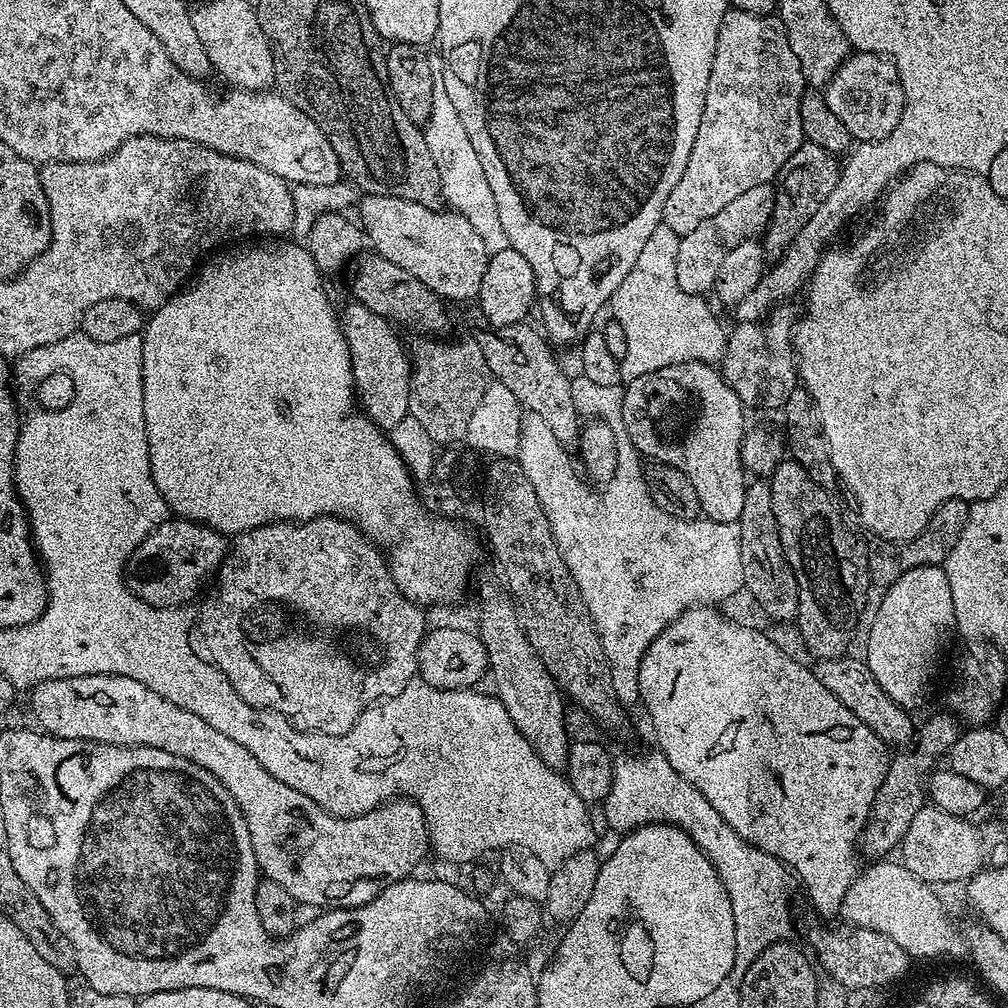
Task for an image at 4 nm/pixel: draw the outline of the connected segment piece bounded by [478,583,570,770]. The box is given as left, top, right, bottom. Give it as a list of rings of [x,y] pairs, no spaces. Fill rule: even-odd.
[[[499,583],[484,584],[480,588],[480,628],[478,635],[484,644],[490,665],[490,680],[494,694],[506,706],[506,714],[514,726],[534,746],[538,758],[546,762],[548,768],[563,769],[568,763],[568,724],[564,721],[566,697],[556,680],[548,673],[546,666],[538,658],[534,646],[520,625],[520,614],[512,603],[512,597]]]

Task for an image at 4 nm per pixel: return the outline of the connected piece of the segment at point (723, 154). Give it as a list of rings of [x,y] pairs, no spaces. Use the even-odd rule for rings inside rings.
[[[729,7],[718,30],[714,66],[706,86],[706,106],[690,162],[678,186],[666,198],[662,223],[680,237],[690,234],[706,218],[714,218],[738,194],[752,186],[772,184],[782,166],[805,143],[802,94],[806,91],[802,66],[790,50],[786,30],[775,15],[759,16]]]

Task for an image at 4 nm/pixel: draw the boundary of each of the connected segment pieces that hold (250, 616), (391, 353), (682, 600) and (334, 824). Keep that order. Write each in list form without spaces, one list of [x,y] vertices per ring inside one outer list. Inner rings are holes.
[[[319,516],[299,522],[269,522],[266,526],[241,532],[225,551],[220,571],[216,573],[214,583],[207,589],[203,600],[204,605],[198,608],[198,622],[192,625],[192,632],[188,635],[194,654],[226,674],[230,686],[234,686],[234,690],[238,690],[240,697],[250,702],[250,706],[282,714],[302,732],[321,732],[323,736],[346,734],[373,704],[402,694],[409,682],[417,679],[416,655],[426,631],[425,609],[400,593],[383,551],[349,520],[342,520],[338,516]]]
[[[348,302],[339,313],[340,328],[352,359],[352,378],[362,411],[381,430],[396,428],[408,416],[408,399],[412,381],[412,361],[406,348],[392,333],[393,325],[384,317],[374,314],[366,306]]]
[[[582,374],[576,376],[571,379],[571,397],[575,408],[579,410],[581,417],[594,417],[610,427],[614,434],[617,466],[613,476],[599,489],[601,492],[595,492],[596,488],[581,475],[578,468],[576,473],[576,468],[568,457],[571,455],[554,438],[554,430],[550,430],[550,426],[542,422],[540,415],[530,411],[525,411],[520,418],[522,434],[518,459],[526,478],[530,478],[530,486],[534,486],[534,494],[538,494],[538,502],[542,502],[542,510],[550,522],[558,554],[562,554],[566,570],[570,570],[574,582],[578,582],[582,602],[586,602],[592,624],[602,642],[602,650],[610,662],[616,702],[621,706],[639,705],[641,699],[638,670],[650,642],[654,642],[654,638],[658,638],[658,634],[662,634],[662,630],[673,624],[686,609],[720,606],[723,605],[723,600],[742,592],[742,584],[738,579],[742,566],[740,525],[714,522],[707,518],[683,520],[674,518],[674,514],[666,514],[666,510],[659,508],[648,489],[642,457],[630,442],[630,434],[627,433],[622,418],[624,388],[617,384],[595,385]]]
[[[125,676],[58,678],[35,685],[31,692],[32,712],[36,715],[37,722],[40,723],[37,725],[50,736],[57,736],[63,740],[93,740],[99,744],[121,744],[127,748],[157,748],[166,750],[166,754],[186,758],[186,762],[194,762],[194,766],[202,766],[202,770],[210,770],[210,774],[214,774],[214,778],[218,778],[218,782],[222,782],[222,786],[226,786],[226,790],[230,790],[230,798],[234,798],[234,802],[238,802],[238,810],[242,810],[242,814],[246,818],[246,830],[250,830],[250,842],[254,846],[256,867],[267,879],[278,882],[278,886],[282,886],[288,891],[290,898],[294,898],[297,905],[309,904],[312,908],[320,908],[319,910],[361,908],[366,902],[378,898],[380,889],[384,885],[409,879],[415,873],[412,871],[423,862],[424,855],[429,855],[430,845],[426,818],[415,800],[393,798],[388,803],[380,804],[374,810],[361,816],[332,816],[326,810],[322,810],[322,806],[318,806],[318,802],[306,798],[306,794],[298,794],[298,790],[294,790],[294,786],[286,786],[286,782],[278,782],[278,778],[274,778],[274,774],[270,774],[270,770],[266,770],[266,766],[262,766],[262,762],[258,762],[258,758],[254,758],[254,754],[250,754],[250,750],[246,750],[246,746],[238,746],[238,742],[234,742],[234,738],[226,738],[226,734],[222,734],[220,730],[214,730],[214,726],[210,726],[208,722],[202,722],[202,718],[198,718],[196,714],[190,714],[190,710],[182,710],[182,706],[174,706],[174,702],[162,698],[162,694],[154,694],[154,690],[150,690],[150,686],[142,686],[142,682],[134,682],[134,678]]]

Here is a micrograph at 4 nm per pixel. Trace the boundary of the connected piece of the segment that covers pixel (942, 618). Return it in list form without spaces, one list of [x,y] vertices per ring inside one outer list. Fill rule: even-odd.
[[[918,566],[914,570],[906,570],[906,574],[902,574],[902,578],[898,578],[898,582],[887,585],[883,589],[884,597],[880,600],[880,605],[876,608],[876,617],[872,620],[872,625],[868,628],[868,655],[866,661],[870,668],[874,679],[882,686],[882,690],[886,690],[886,694],[890,694],[890,698],[894,698],[894,702],[898,702],[903,708],[912,710],[914,706],[924,696],[924,691],[928,688],[928,683],[932,680],[932,671],[936,668],[936,659],[940,656],[940,651],[944,648],[944,643],[948,640],[948,635],[956,632],[956,615],[954,614],[954,597],[950,595],[950,582],[946,579],[943,567],[940,566]]]

